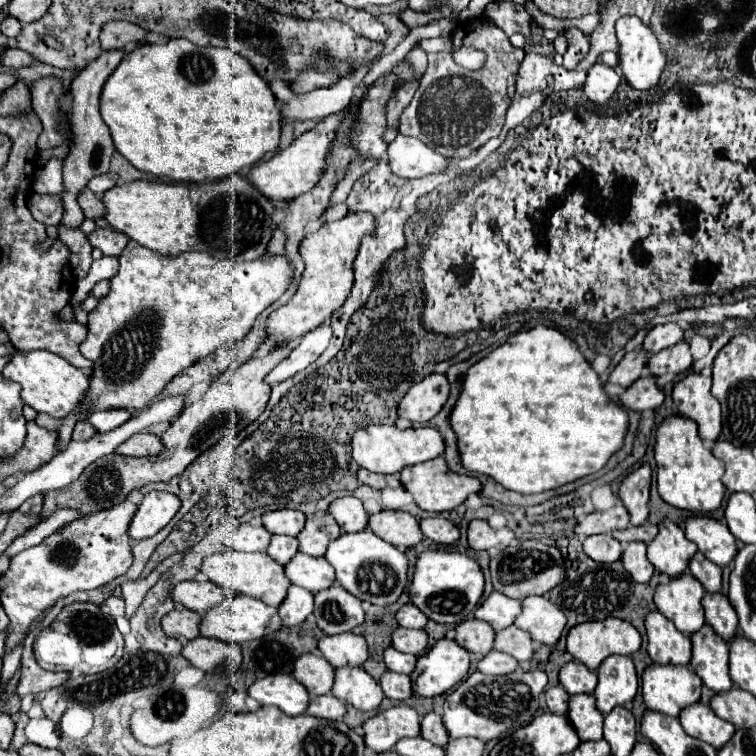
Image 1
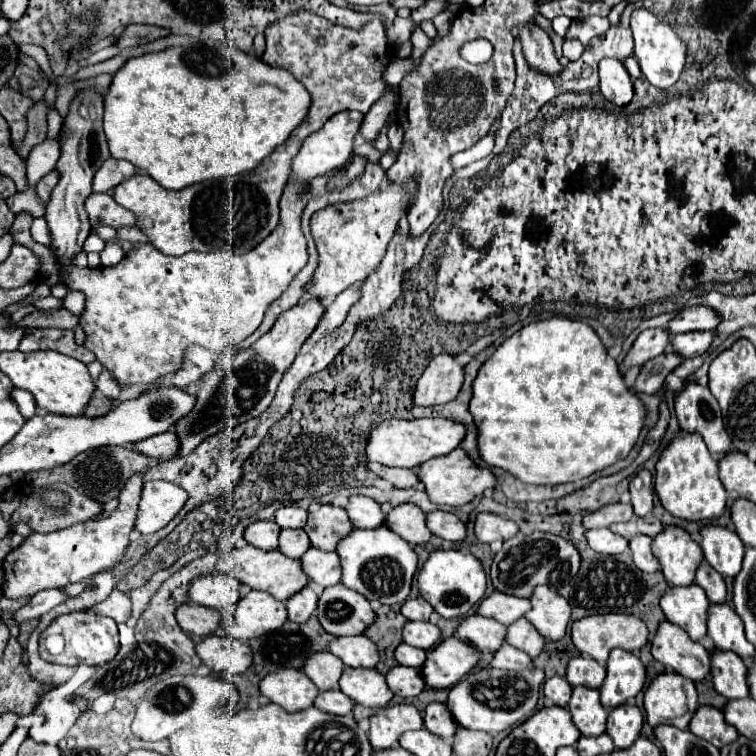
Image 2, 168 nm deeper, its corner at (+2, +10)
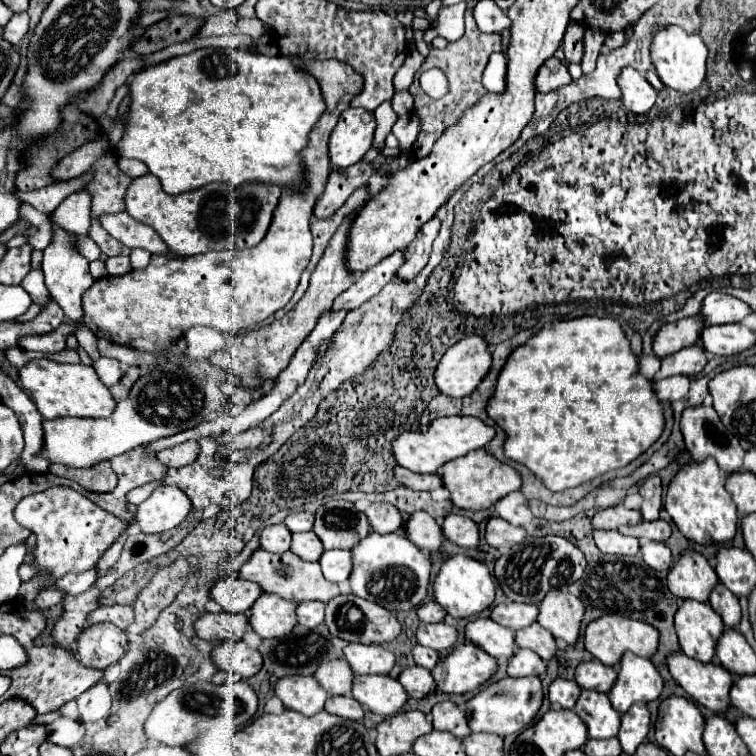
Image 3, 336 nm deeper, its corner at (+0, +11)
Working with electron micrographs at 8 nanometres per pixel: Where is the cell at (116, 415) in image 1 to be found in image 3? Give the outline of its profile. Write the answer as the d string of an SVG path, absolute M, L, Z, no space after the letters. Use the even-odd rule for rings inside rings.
M100 357L98 361L94 361L94 369L98 373L98 377L102 379L102 383L106 387L116 385L122 379L122 369L120 369L120 361L110 359L110 357Z

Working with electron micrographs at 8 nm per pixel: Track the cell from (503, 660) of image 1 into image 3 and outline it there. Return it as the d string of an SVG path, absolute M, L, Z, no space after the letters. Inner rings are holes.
M516 649L514 657L508 663L508 675L510 677L544 677L546 663L534 653L526 649Z

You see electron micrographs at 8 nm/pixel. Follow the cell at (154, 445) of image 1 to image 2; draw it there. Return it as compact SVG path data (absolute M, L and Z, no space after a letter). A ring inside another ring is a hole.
M162 432L156 436L144 438L140 442L134 442L130 444L130 448L156 460L170 460L178 454L178 440L174 438L174 432Z

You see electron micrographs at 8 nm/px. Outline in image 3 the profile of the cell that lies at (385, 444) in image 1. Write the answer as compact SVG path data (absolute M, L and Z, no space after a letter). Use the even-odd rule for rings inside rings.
M440 417L434 419L428 427L428 431L416 431L416 433L402 433L394 441L394 455L398 465L414 471L414 473L438 473L438 469L456 459L462 457L474 449L486 447L494 439L496 431L494 427L486 425L484 421L476 417Z

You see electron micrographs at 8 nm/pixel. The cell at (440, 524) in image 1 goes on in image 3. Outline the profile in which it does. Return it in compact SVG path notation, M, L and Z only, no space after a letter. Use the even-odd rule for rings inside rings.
M448 515L442 521L442 531L444 531L446 539L450 539L452 543L456 543L460 547L468 547L468 549L478 547L478 541L480 541L478 525L470 517Z

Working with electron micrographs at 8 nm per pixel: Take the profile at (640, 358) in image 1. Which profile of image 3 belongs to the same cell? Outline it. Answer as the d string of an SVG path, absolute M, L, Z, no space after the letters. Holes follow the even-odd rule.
M686 317L676 323L666 323L654 337L654 353L658 357L668 357L684 347L696 345L704 331L704 317Z

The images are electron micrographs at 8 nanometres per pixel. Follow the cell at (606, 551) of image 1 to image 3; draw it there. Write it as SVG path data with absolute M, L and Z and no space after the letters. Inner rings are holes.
M594 531L594 541L598 549L608 555L636 555L640 551L636 537L626 537L618 531Z

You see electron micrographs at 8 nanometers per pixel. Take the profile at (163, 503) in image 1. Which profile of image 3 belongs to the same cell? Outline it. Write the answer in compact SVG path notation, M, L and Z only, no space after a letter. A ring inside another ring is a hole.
M160 485L142 505L138 505L136 523L144 533L160 533L180 525L188 513L188 495L178 487Z

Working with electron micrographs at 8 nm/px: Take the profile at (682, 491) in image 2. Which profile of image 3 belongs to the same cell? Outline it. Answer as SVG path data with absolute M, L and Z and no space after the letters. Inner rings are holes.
M704 461L704 465L690 463L678 471L678 475L672 479L664 509L680 529L684 537L698 545L710 545L710 543L728 543L734 539L738 529L738 511L730 497L730 493L724 489L726 477L720 477L720 467L716 461Z

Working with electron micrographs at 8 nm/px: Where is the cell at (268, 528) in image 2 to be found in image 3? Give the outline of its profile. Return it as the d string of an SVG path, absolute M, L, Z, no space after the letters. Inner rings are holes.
M272 525L266 527L260 535L260 545L270 553L286 553L290 549L292 533L286 525Z

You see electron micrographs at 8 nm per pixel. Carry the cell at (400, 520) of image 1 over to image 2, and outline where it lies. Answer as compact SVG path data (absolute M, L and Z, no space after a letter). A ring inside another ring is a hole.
M416 504L394 506L386 516L386 526L408 544L426 544L432 536L426 528L426 514Z

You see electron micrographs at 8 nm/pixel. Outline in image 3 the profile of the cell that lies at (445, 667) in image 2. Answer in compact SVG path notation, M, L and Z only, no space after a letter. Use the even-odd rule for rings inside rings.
M472 643L458 645L432 671L434 681L442 693L472 693L486 685L498 669L496 659Z

